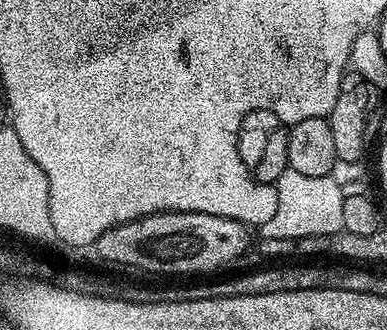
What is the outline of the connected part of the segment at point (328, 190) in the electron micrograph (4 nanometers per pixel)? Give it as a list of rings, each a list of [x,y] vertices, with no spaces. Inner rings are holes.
[[[287,169],[275,183],[279,196],[279,208],[271,223],[275,238],[299,238],[335,233],[343,227],[343,200],[341,186],[330,177],[303,176],[303,172]]]

